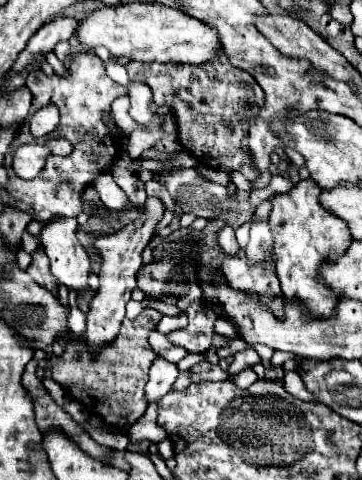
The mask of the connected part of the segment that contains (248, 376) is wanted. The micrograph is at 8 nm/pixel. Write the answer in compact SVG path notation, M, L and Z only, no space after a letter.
M244 368L242 372L238 372L238 374L230 376L230 378L232 378L232 382L234 382L236 386L240 386L240 388L248 388L248 386L252 386L252 384L258 380L258 376L252 372L252 368Z

